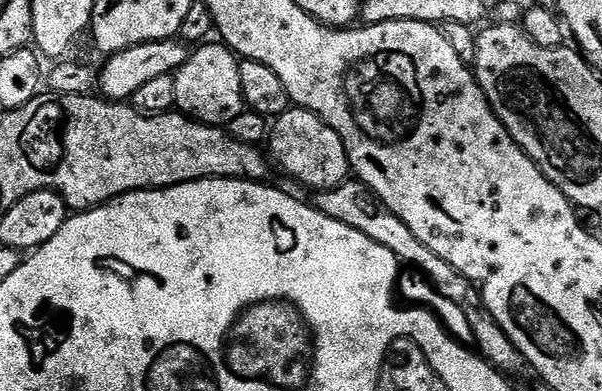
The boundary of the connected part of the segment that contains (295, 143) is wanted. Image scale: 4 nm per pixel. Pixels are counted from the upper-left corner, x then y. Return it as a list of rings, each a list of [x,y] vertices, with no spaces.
[[[293,106],[286,113],[275,116],[266,140],[266,151],[275,166],[277,163],[294,182],[312,187],[313,192],[331,191],[350,175],[348,154],[338,133],[305,107]]]

